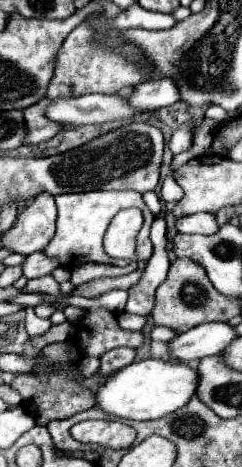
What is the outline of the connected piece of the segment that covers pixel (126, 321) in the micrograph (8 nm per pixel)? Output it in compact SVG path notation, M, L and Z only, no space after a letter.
M119 313L119 325L125 329L133 329L133 331L141 331L145 325L147 317L141 315L131 315L131 313Z

